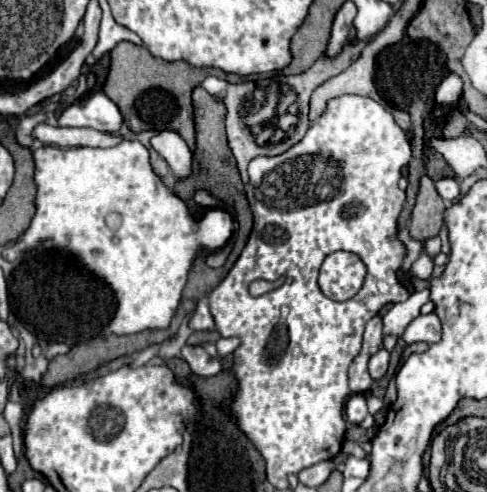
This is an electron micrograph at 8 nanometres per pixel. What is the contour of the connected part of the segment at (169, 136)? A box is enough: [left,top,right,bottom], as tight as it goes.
[151,130,193,180]

